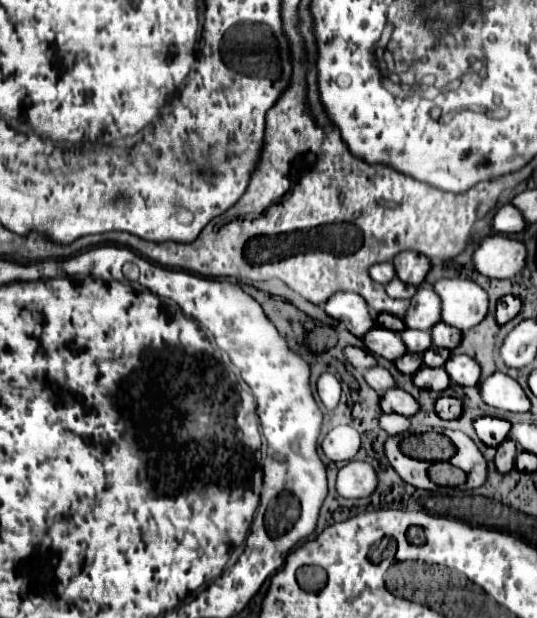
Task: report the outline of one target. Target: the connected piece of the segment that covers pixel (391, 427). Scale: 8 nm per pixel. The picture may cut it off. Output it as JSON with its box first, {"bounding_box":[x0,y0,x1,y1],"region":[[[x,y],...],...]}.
{"bounding_box":[379,413,409,435],"region":[[[383,413],[379,417],[379,427],[387,431],[389,435],[403,435],[409,431],[409,419],[403,415],[387,415]]]}

